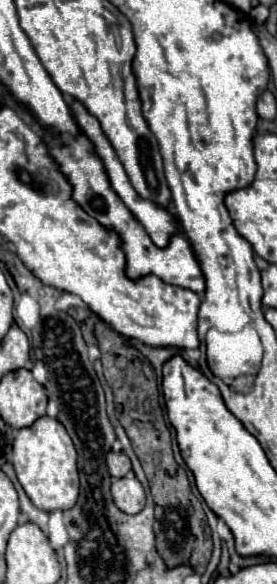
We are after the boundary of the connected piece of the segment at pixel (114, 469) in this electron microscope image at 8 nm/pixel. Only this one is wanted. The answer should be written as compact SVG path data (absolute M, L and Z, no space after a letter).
M110 451L106 455L106 463L108 463L108 469L114 477L124 477L128 471L132 471L132 465L130 465L130 459L120 451L120 453L114 453Z

